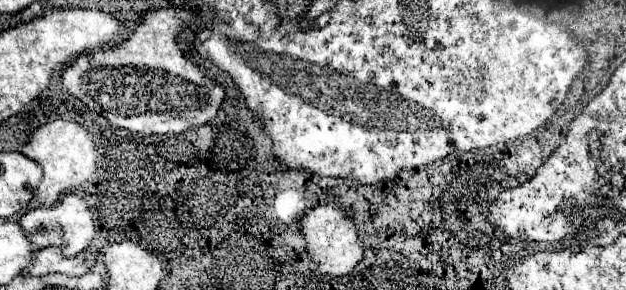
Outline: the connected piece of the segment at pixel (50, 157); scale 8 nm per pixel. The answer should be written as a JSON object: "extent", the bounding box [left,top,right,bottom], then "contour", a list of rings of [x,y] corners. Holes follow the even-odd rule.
{"extent":[19,118,99,208],"contour":[[[55,118],[53,122],[39,126],[37,130],[31,132],[29,142],[21,144],[19,150],[43,168],[43,180],[29,208],[53,205],[67,192],[73,194],[73,186],[83,188],[83,174],[99,172],[99,154],[95,154],[95,146],[91,146],[91,134],[77,120]],[[57,174],[59,174],[59,180],[57,180]]]}

